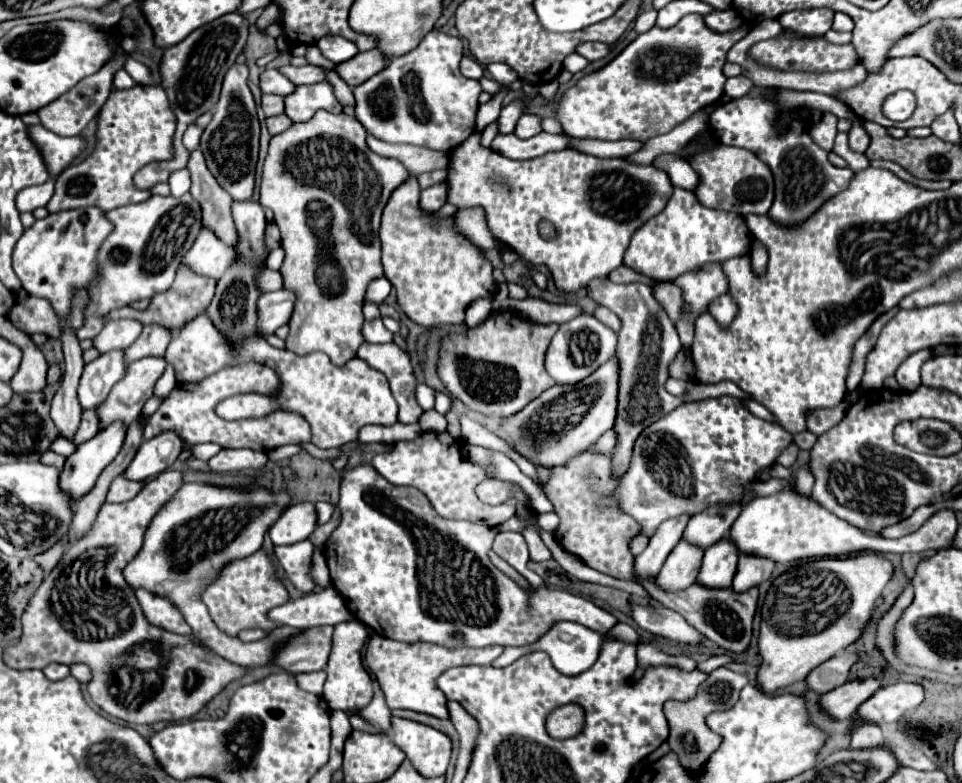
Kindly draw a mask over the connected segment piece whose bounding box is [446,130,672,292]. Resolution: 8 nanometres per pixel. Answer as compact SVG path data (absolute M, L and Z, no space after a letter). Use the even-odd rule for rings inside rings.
M478 130L472 132L472 136L464 140L464 144L452 150L446 184L448 184L448 196L446 196L448 204L454 204L458 210L476 208L476 206L484 208L488 230L492 232L492 236L500 244L512 248L526 262L548 266L556 282L556 288L564 292L576 292L584 288L592 278L608 276L614 268L618 268L622 264L622 256L628 248L628 242L634 230L638 230L646 220L662 212L666 202L672 196L672 184L666 172L654 166L640 166L622 158L604 160L604 158L596 158L596 156L590 156L572 148L546 152L540 158L516 162L516 160L500 156L498 152L490 148L484 148L480 144ZM494 174L500 174L510 184L510 190L496 192L492 188ZM652 194L656 198L656 204L646 204L652 198ZM542 220L548 220L554 224L556 228L554 238L546 240L540 236L538 224Z

